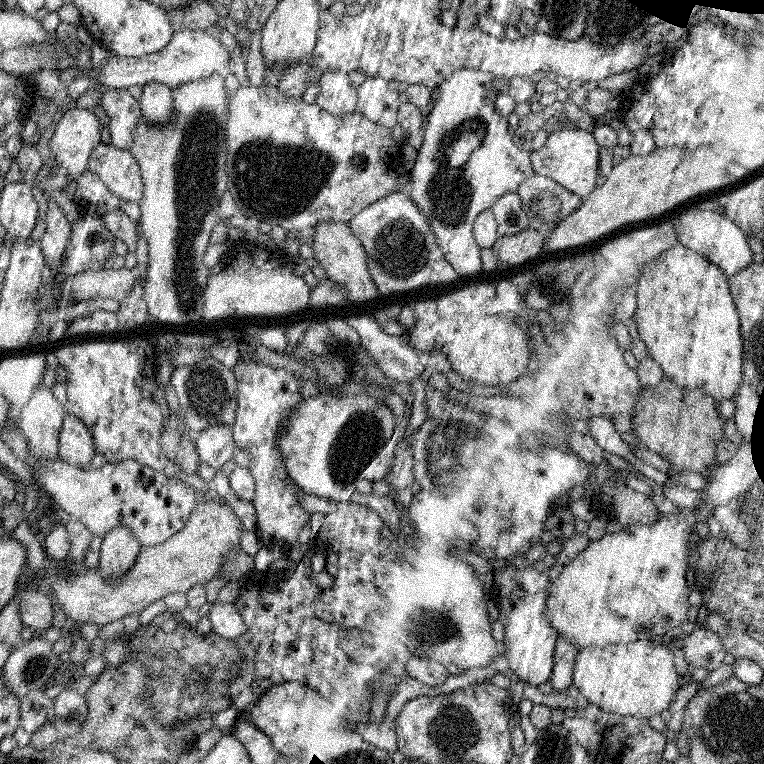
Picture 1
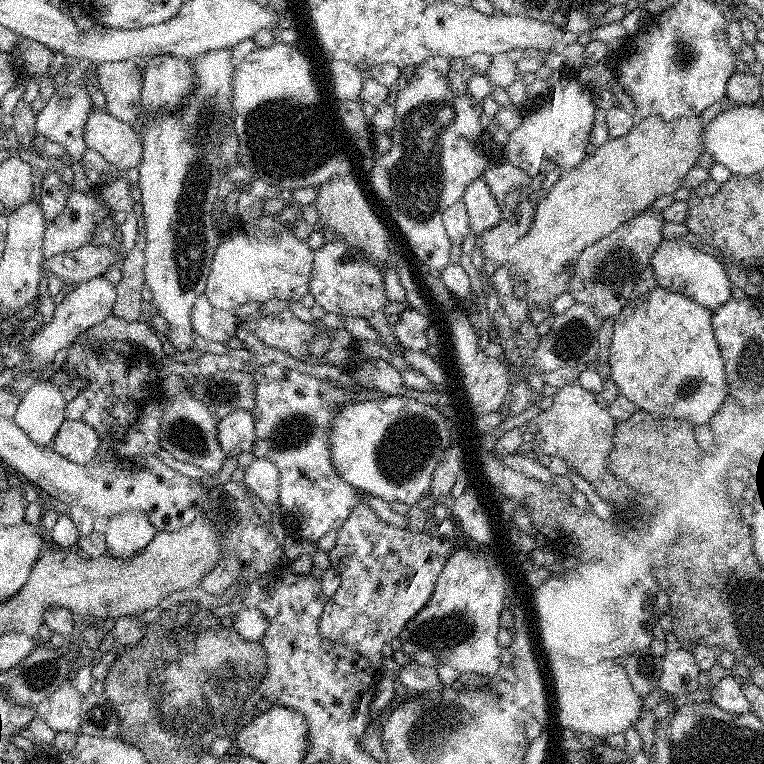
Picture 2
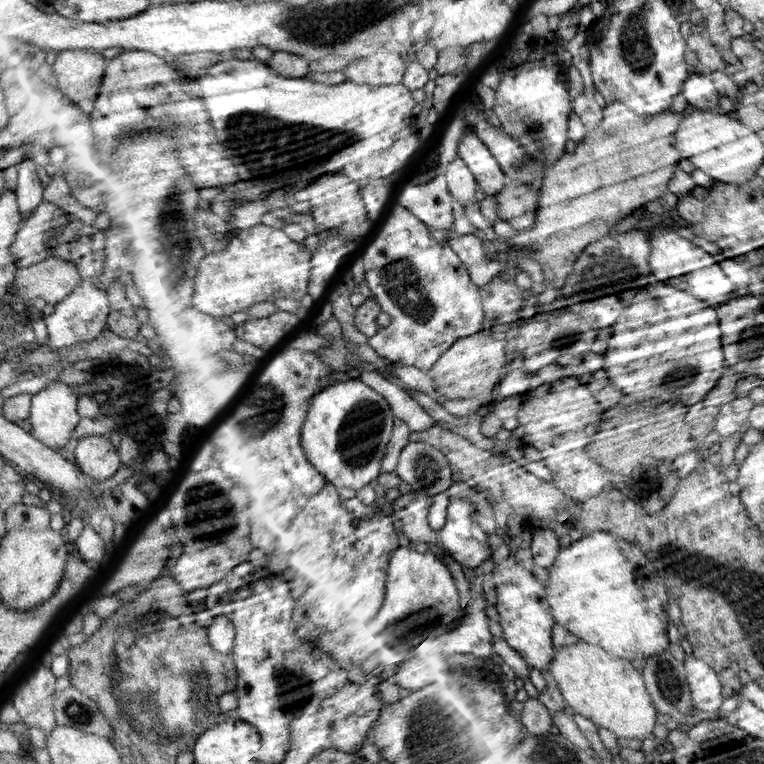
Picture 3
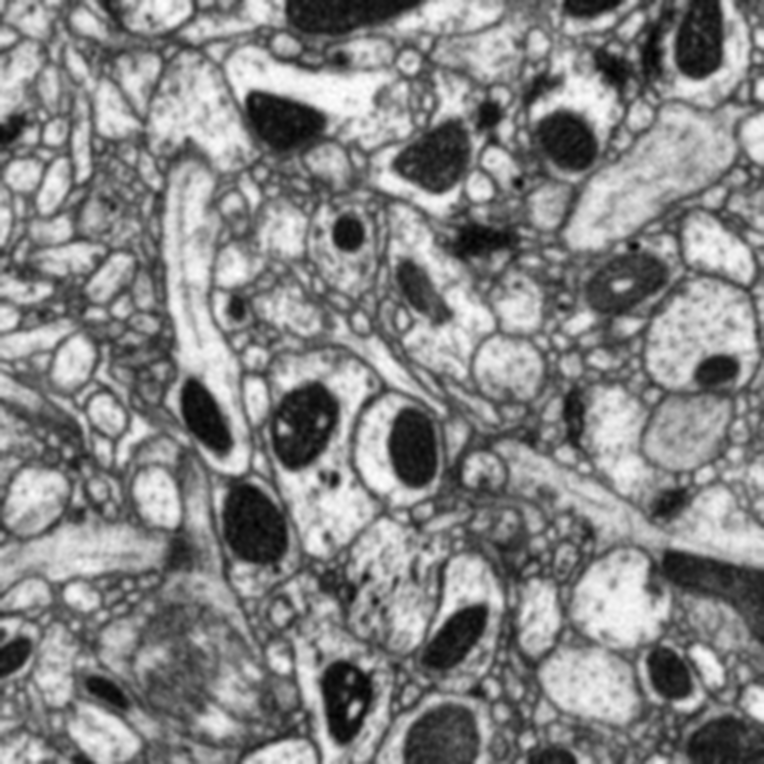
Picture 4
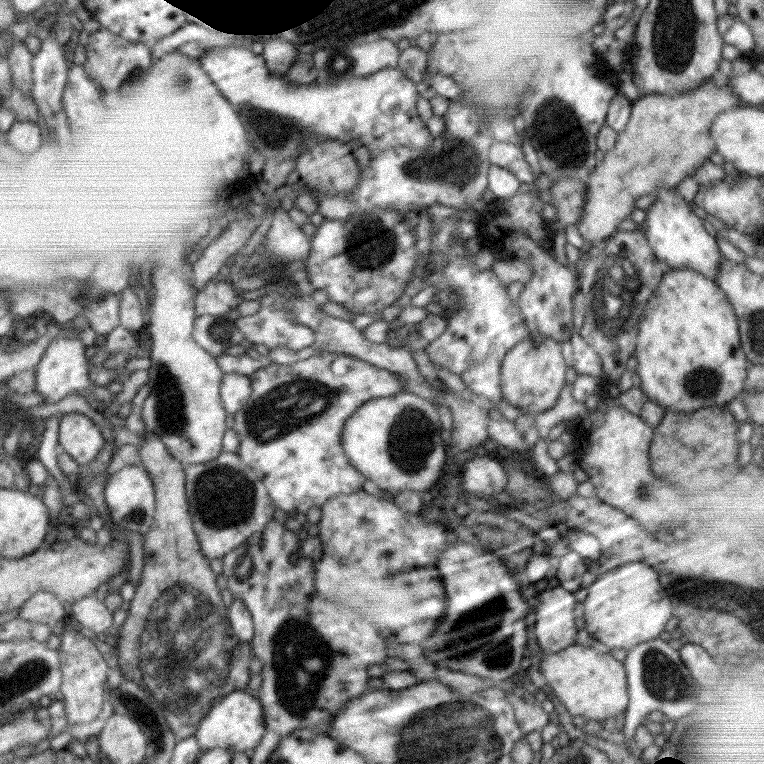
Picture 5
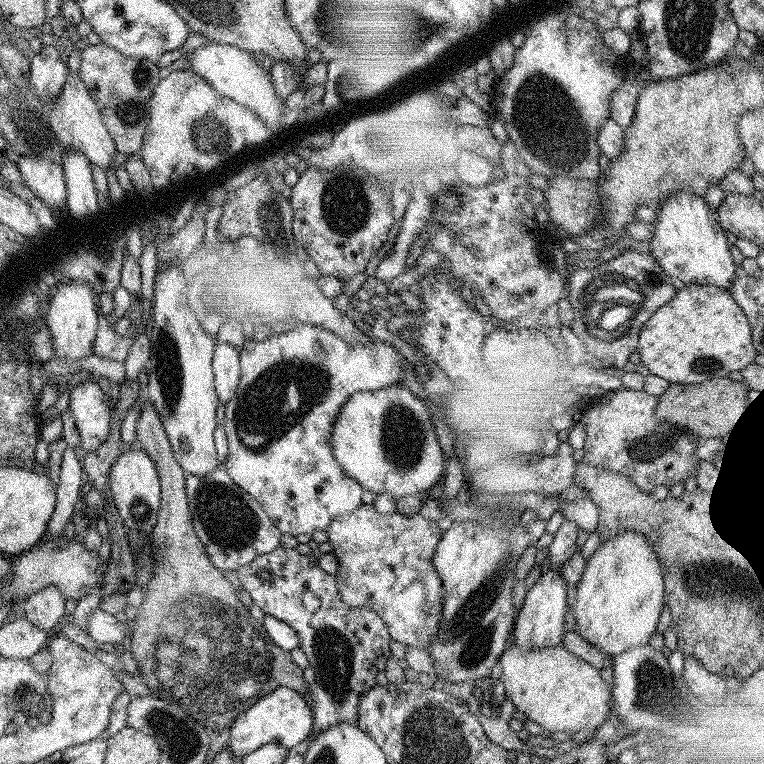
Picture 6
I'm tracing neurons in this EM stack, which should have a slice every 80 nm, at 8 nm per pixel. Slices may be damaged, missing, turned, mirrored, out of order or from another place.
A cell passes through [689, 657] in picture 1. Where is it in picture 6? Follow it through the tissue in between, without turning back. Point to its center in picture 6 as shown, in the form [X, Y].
[712, 691]

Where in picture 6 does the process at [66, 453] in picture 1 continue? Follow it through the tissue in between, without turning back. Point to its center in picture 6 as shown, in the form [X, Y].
[92, 413]

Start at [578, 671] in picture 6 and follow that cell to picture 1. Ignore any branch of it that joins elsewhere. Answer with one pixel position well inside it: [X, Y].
[639, 679]

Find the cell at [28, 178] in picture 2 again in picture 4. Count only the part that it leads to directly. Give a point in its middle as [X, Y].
[25, 175]

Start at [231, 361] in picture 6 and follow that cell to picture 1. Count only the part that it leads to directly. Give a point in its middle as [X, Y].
[217, 447]

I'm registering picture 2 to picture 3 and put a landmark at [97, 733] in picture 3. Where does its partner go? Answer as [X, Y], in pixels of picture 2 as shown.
[127, 740]

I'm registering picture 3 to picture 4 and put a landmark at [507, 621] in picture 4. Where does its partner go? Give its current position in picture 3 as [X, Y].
[498, 599]

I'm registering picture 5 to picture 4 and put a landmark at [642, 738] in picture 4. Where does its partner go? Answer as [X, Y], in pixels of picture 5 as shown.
[635, 737]

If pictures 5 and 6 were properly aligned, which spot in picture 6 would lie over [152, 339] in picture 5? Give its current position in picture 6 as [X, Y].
[153, 303]

